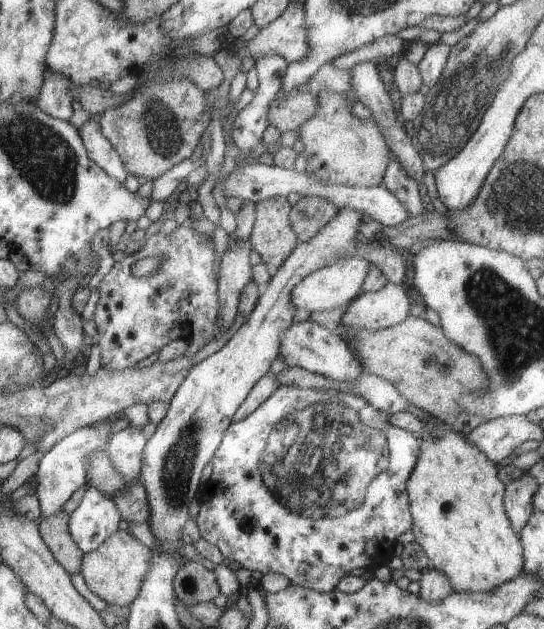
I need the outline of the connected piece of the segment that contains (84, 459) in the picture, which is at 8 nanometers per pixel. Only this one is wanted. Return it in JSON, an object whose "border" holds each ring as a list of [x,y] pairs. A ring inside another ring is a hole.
{"border":[[[115,413],[107,420],[99,420],[90,426],[74,431],[66,435],[60,442],[57,442],[51,450],[44,453],[38,464],[38,486],[36,487],[37,499],[40,503],[40,519],[44,520],[54,516],[63,510],[63,505],[69,501],[74,491],[79,487],[86,488],[88,455],[92,451],[105,450],[107,439],[109,439],[109,430],[111,425],[123,417],[123,413]],[[108,421],[111,421],[108,424]]]}

